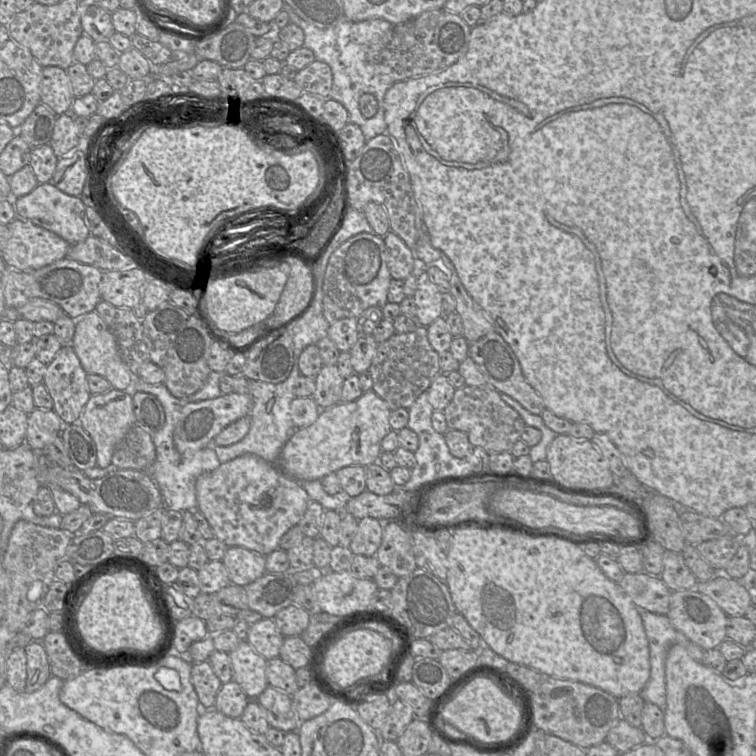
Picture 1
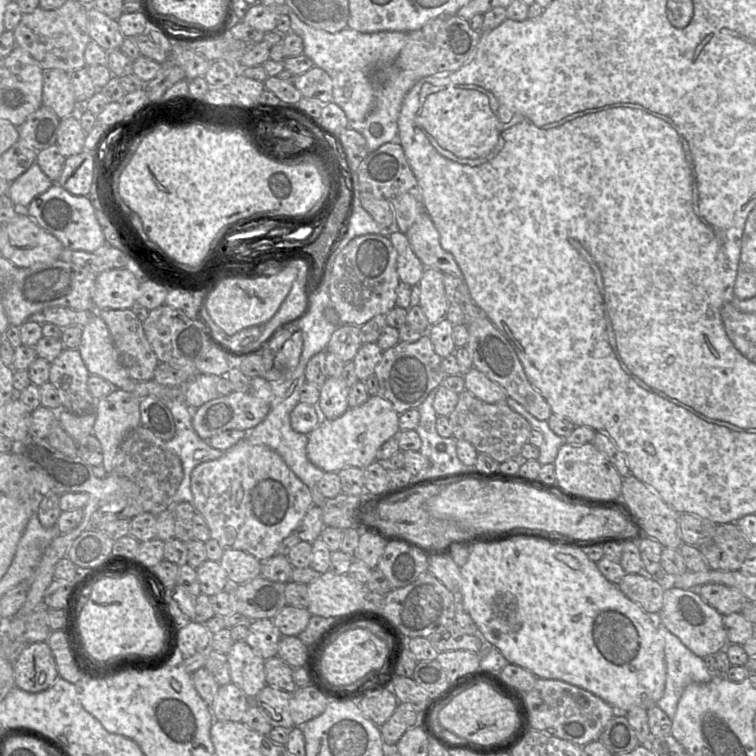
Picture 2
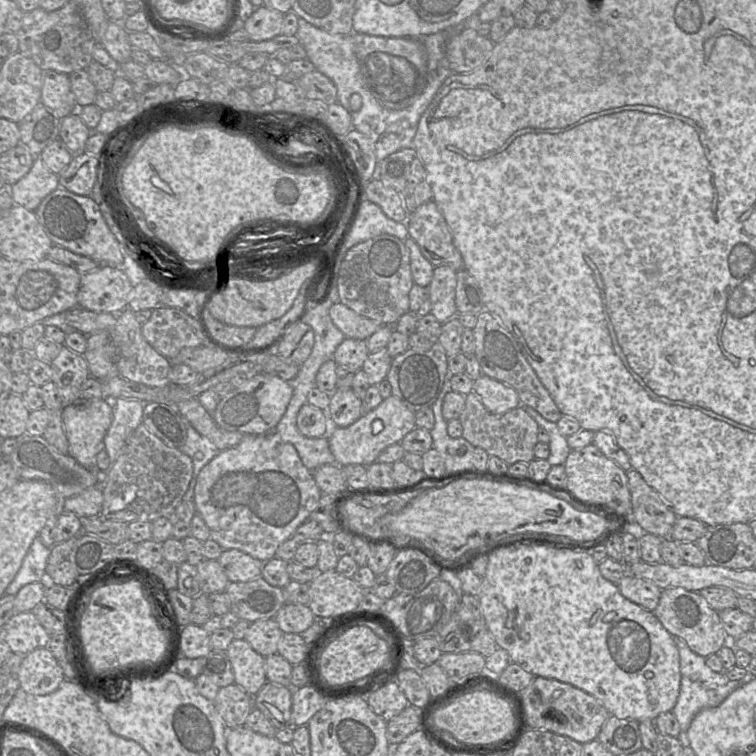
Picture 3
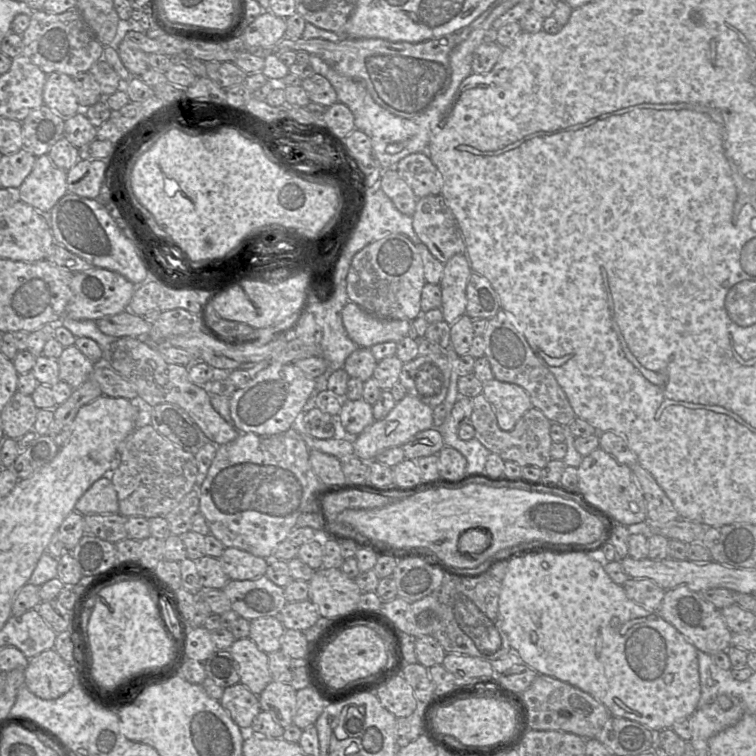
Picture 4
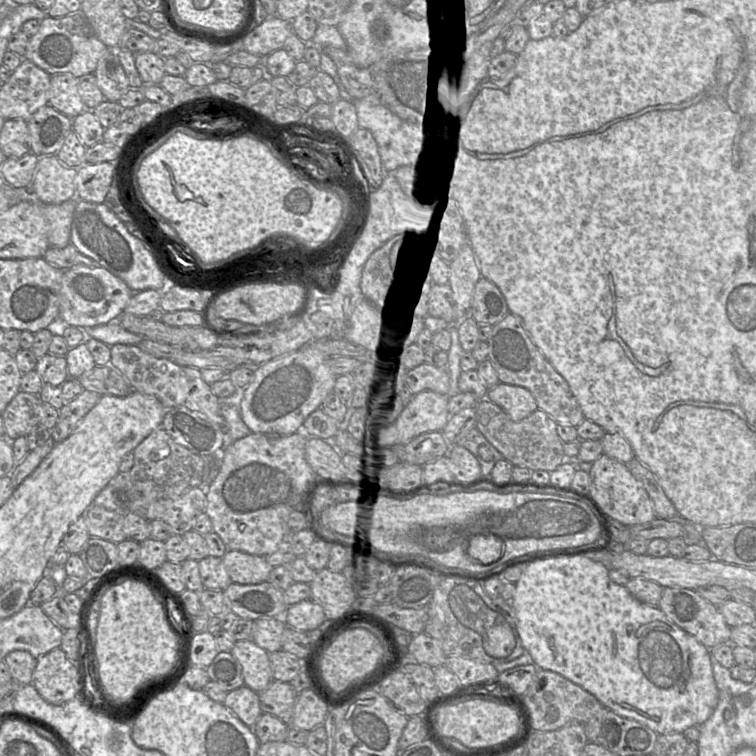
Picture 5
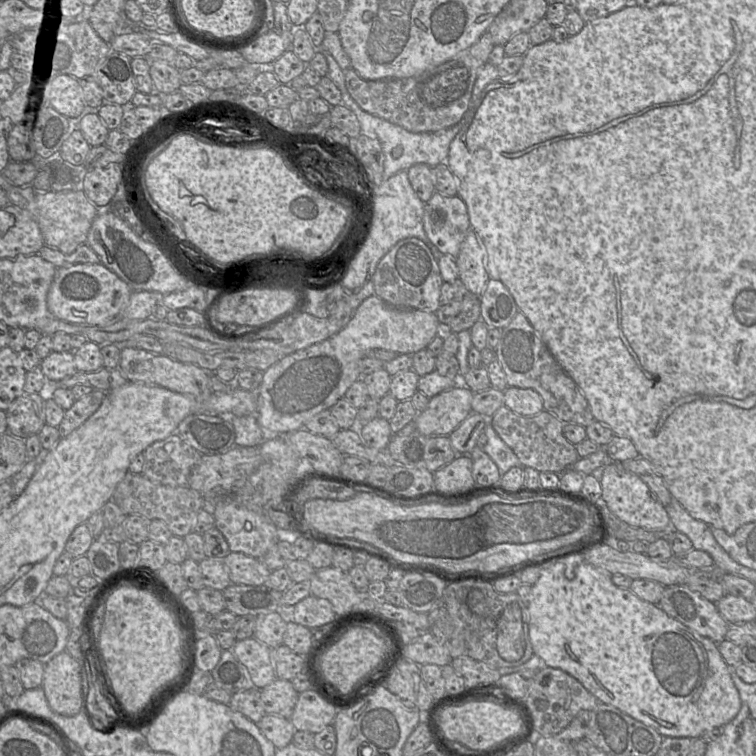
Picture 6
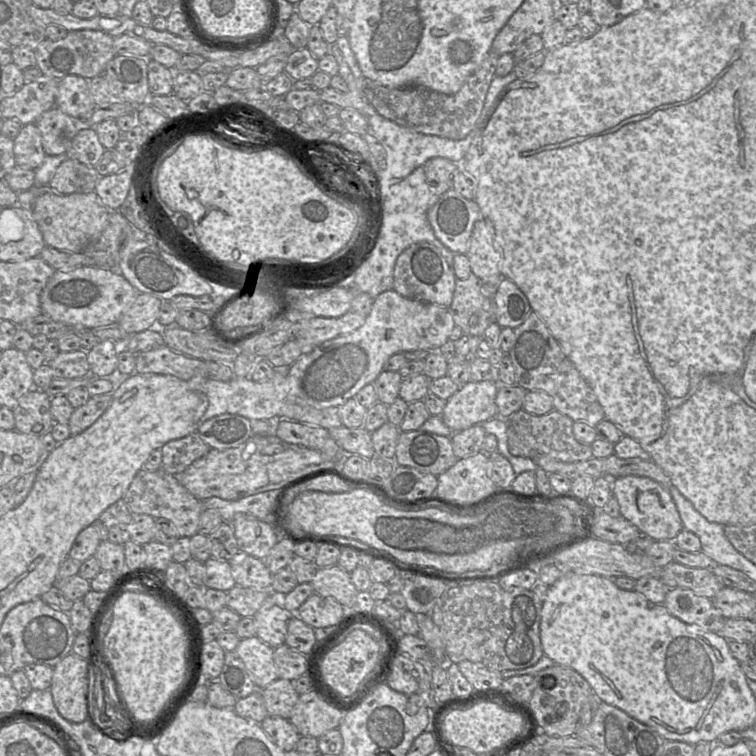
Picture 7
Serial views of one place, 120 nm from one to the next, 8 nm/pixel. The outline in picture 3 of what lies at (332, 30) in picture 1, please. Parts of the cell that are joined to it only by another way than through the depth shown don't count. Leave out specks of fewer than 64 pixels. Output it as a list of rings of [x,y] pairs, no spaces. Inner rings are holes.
[[[298,17],[298,29],[295,36],[305,48],[307,58],[314,64],[315,69],[326,75],[335,84],[337,102],[351,115],[352,128],[372,141],[378,161],[382,161],[400,149],[412,148],[423,112],[444,81],[453,74],[448,66],[440,65],[434,72],[428,74],[424,89],[412,105],[402,110],[392,110],[383,107],[366,87],[359,61],[353,49],[353,36],[351,34],[332,34],[310,24],[302,17]]]

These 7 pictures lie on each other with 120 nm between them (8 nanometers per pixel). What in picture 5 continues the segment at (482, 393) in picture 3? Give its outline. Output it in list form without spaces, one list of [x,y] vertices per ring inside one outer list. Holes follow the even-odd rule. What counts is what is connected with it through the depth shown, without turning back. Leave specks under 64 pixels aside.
[[[500,382],[498,385],[487,391],[486,398],[498,405],[514,422],[522,421],[538,409],[533,395],[521,386],[509,385]]]

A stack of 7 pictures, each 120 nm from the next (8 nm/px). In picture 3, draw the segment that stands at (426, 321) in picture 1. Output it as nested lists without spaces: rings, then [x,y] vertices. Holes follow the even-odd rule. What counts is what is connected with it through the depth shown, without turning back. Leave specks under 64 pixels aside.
[[[447,265],[434,268],[433,277],[429,284],[430,313],[438,322],[445,323],[456,316],[455,289],[457,284],[457,271]]]

